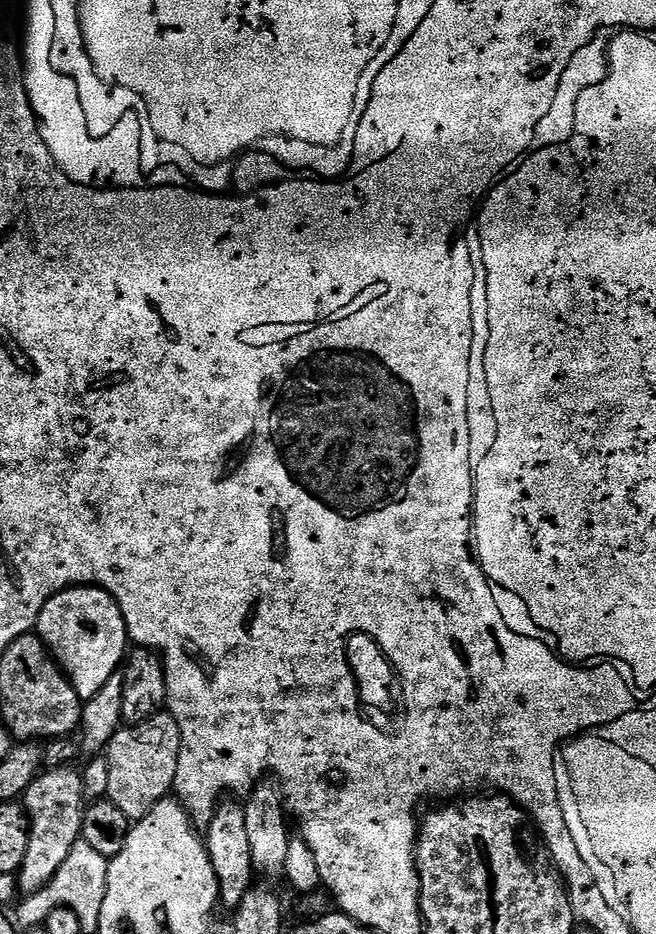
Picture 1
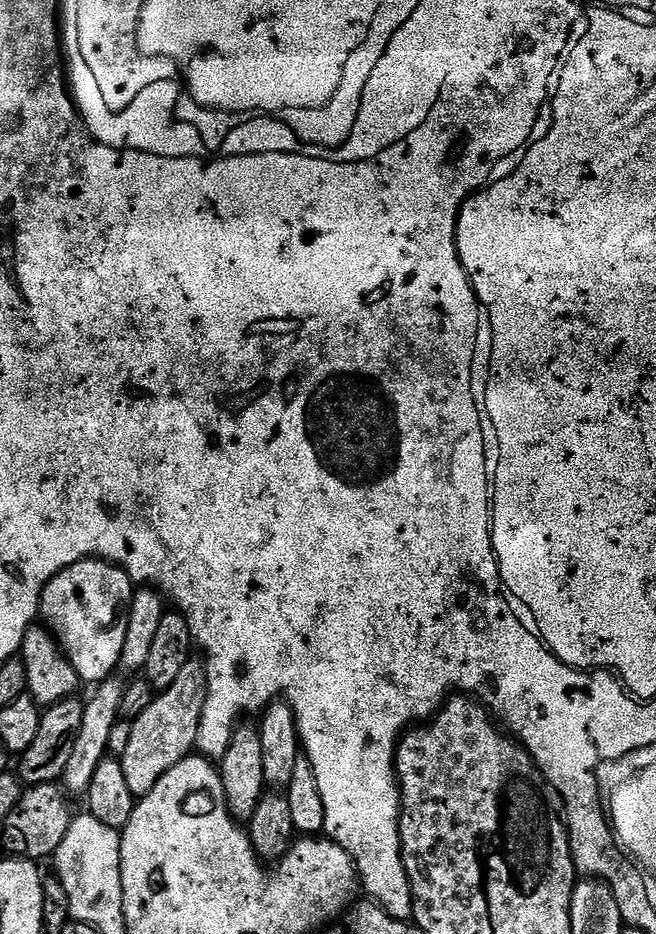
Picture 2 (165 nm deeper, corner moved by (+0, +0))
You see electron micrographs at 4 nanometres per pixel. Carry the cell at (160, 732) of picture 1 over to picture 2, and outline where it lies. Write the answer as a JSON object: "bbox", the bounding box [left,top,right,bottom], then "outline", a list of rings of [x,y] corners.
{"bbox":[119,658,208,798],"outline":[[[192,658],[184,664],[170,687],[161,691],[142,714],[131,721],[130,742],[126,742],[124,755],[119,757],[126,786],[132,795],[143,798],[178,762],[193,755],[198,738],[198,726],[204,703],[208,697],[208,679],[203,663]]]}

